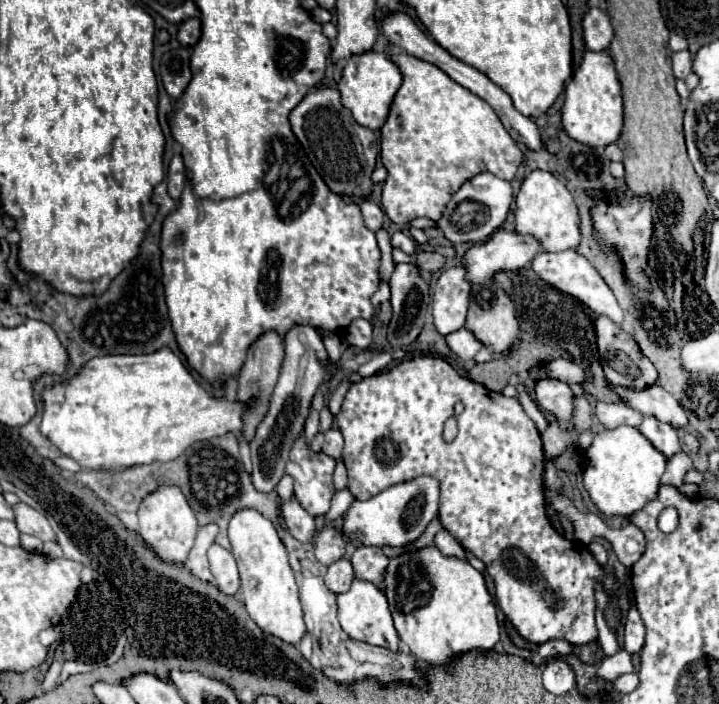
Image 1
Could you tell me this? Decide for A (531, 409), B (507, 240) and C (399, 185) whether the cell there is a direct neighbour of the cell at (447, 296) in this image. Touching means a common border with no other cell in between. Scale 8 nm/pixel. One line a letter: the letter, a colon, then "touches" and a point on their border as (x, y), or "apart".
A: apart
B: touches (466, 272)
C: apart

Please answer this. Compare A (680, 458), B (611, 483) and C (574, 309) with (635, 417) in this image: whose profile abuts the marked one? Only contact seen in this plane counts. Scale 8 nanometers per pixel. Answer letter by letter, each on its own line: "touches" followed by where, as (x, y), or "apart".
A: apart
B: touches (621, 424)
C: touches (606, 401)

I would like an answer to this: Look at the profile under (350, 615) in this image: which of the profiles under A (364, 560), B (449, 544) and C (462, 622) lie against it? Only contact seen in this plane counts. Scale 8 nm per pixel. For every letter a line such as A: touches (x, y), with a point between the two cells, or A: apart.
A: touches (371, 581)
B: apart
C: touches (391, 616)

